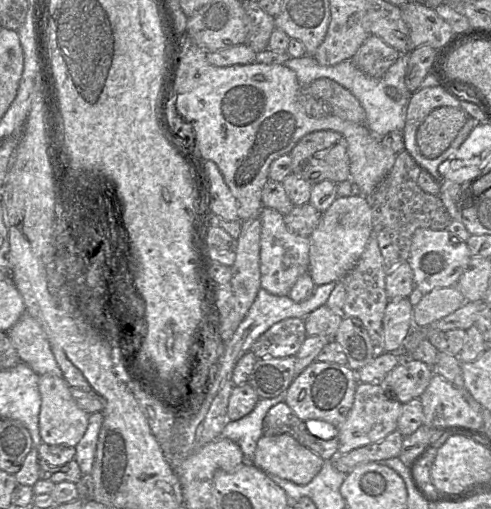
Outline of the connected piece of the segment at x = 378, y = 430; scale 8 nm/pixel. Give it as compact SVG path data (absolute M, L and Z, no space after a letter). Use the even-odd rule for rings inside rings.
M358 383L354 395L353 405L346 420L338 427L340 455L377 443L387 435L398 430L398 419L401 415L402 404L398 400L390 399L381 384Z

